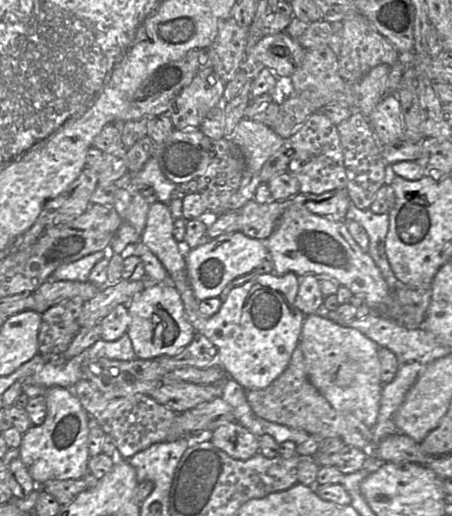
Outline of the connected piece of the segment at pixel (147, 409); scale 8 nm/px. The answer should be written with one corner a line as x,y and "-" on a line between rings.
81,379
71,388
66,389
78,398
87,415
94,418
102,431
112,438
118,454
123,459
132,457
152,444
172,442
191,434
197,434
184,432
176,424
177,413
159,404
148,395
134,394
117,398
105,396
87,379

